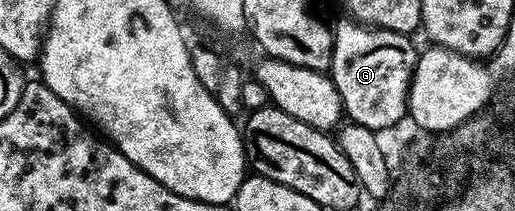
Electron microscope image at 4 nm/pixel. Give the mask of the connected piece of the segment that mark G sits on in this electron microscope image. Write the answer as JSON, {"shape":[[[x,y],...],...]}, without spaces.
{"shape":[[[345,20],[333,27],[334,51],[330,57],[328,76],[336,84],[336,92],[340,92],[342,109],[351,123],[363,125],[375,132],[395,126],[408,114],[410,100],[410,81],[416,76],[419,51],[414,50],[411,39],[394,30],[367,28],[363,23]]]}

